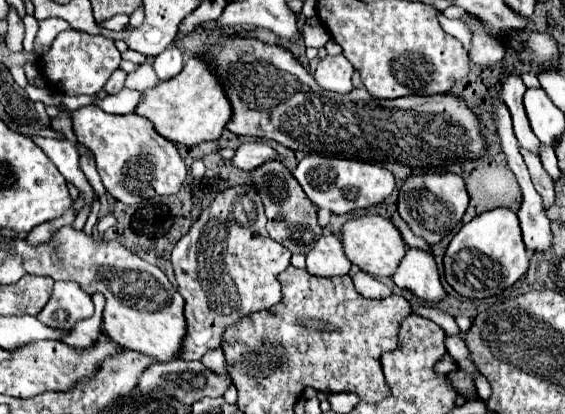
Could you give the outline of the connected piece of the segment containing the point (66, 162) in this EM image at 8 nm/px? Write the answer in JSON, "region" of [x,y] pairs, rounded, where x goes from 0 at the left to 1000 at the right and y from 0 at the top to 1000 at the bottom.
{"region":[[[122,319],[122,329],[115,329],[115,338],[94,338],[94,333],[73,333],[73,329],[58,329],[58,338],[97,391],[104,415],[147,464],[147,478],[136,478],[136,488],[133,488],[133,507],[140,507],[147,493],[161,498],[165,454],[161,454],[161,444],[154,440],[150,420],[140,406],[140,372],[136,372],[133,324]]]}

